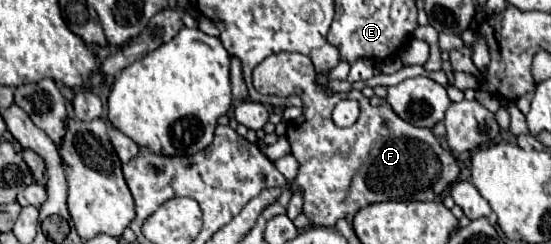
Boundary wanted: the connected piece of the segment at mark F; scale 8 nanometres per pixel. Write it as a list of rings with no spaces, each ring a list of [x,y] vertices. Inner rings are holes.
[[[279,52],[279,54],[267,56],[267,58],[265,58],[263,62],[259,62],[259,66],[255,66],[255,70],[253,70],[253,86],[255,86],[257,92],[291,92],[291,94],[301,96],[301,100],[303,100],[303,114],[301,114],[295,122],[289,122],[289,126],[287,126],[287,140],[289,140],[289,144],[291,144],[291,154],[299,160],[299,174],[297,174],[297,178],[295,178],[295,182],[293,182],[293,188],[303,188],[303,198],[305,198],[303,214],[305,214],[315,226],[333,228],[335,222],[337,222],[339,218],[345,218],[347,222],[351,222],[353,216],[359,212],[359,208],[365,208],[367,204],[375,204],[375,202],[387,202],[387,200],[419,200],[419,202],[429,202],[429,200],[435,200],[435,198],[441,196],[441,194],[459,178],[459,174],[461,174],[461,168],[457,166],[455,156],[453,156],[451,152],[447,152],[447,150],[441,146],[439,138],[437,138],[429,128],[411,126],[409,122],[401,120],[387,104],[371,106],[369,100],[367,100],[361,92],[357,92],[357,90],[351,90],[349,94],[337,92],[337,94],[333,94],[333,96],[325,96],[325,86],[317,86],[317,78],[315,78],[313,64],[311,64],[311,60],[309,60],[307,56],[303,56],[303,54],[297,54],[297,52]],[[347,96],[355,96],[355,98],[357,98],[359,108],[361,108],[361,114],[359,114],[359,118],[357,118],[357,122],[355,122],[353,126],[349,126],[349,128],[339,128],[339,126],[331,120],[331,112],[333,112],[335,104],[337,104],[339,100],[347,98]]]

